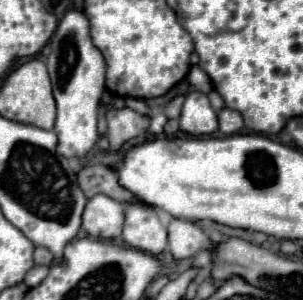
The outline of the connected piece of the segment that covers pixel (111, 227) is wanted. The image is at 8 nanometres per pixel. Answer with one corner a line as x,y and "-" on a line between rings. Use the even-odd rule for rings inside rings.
98,194
88,200
84,216
82,216
82,228
92,238
106,238
116,240
122,234
124,226
124,206
104,194

